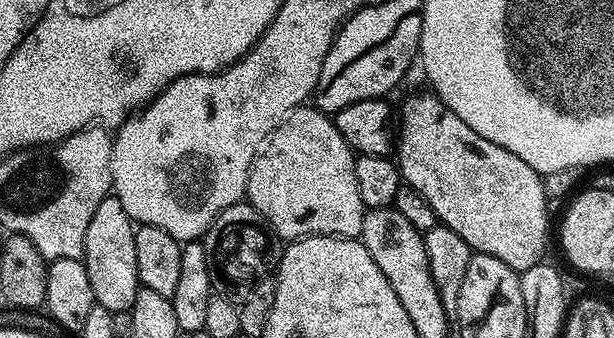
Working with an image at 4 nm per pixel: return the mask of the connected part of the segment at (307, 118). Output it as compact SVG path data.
M305 103L281 123L264 142L248 172L247 204L253 205L276 232L277 238L291 243L301 237L359 238L366 206L358 195L358 175L354 175L357 154L342 139L335 120L329 114Z

